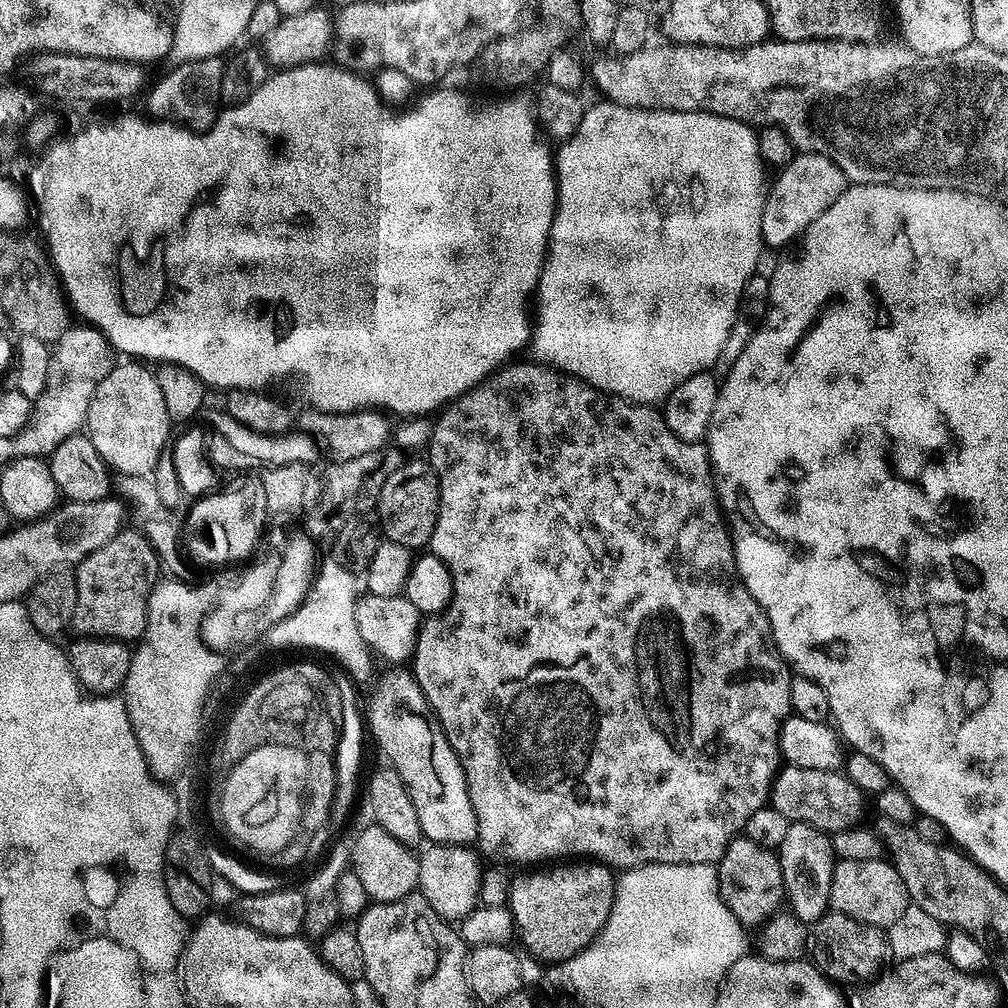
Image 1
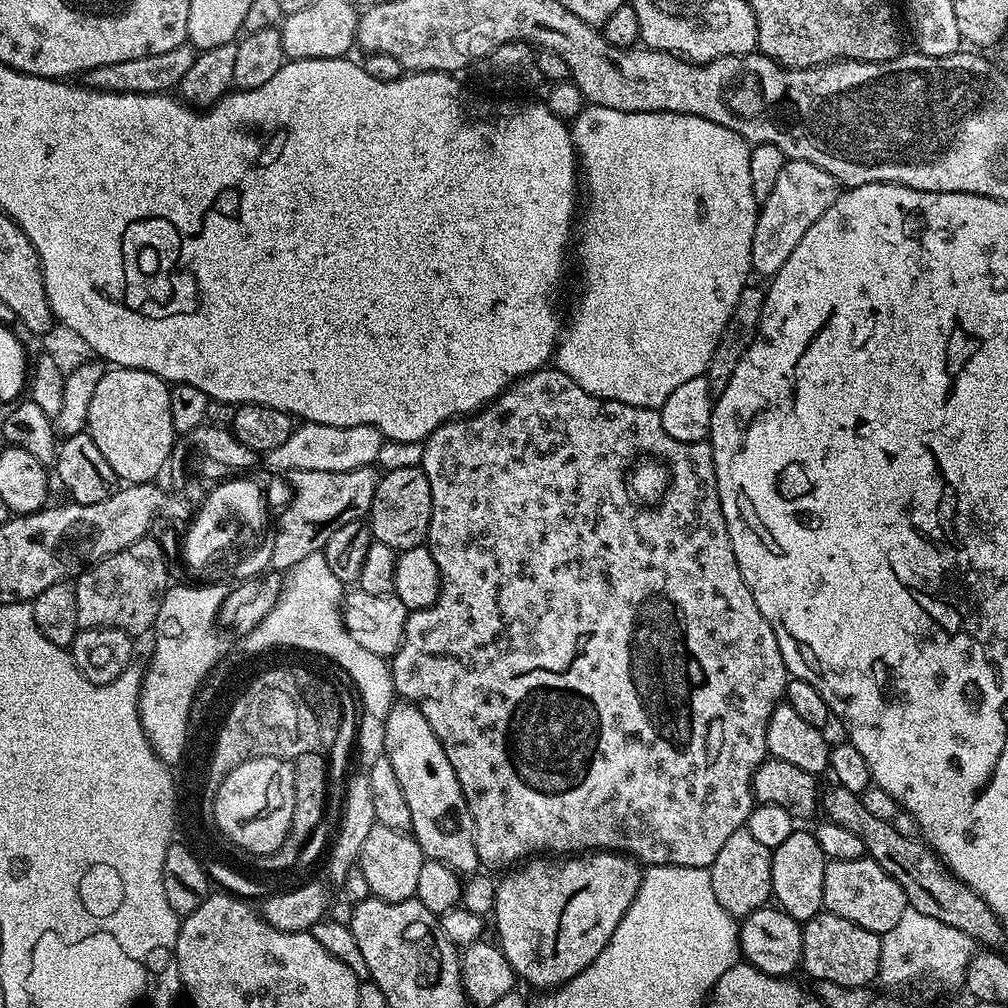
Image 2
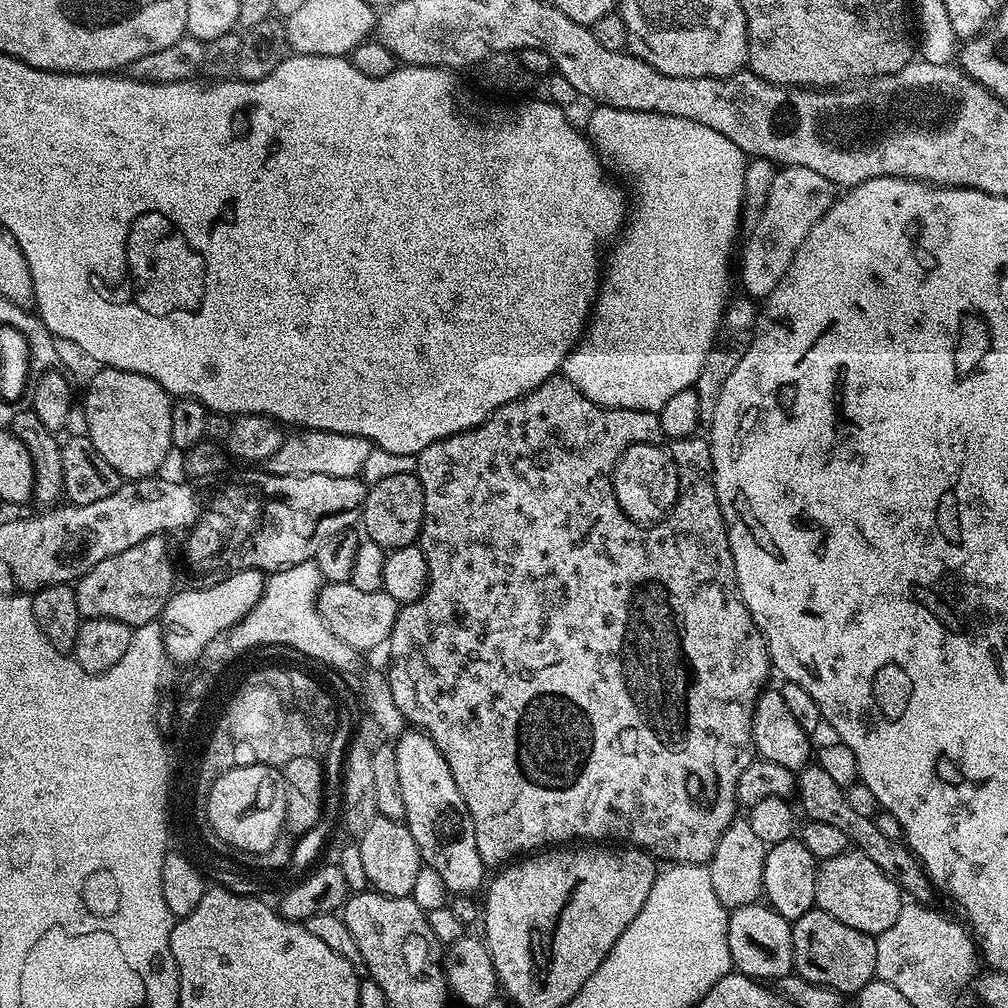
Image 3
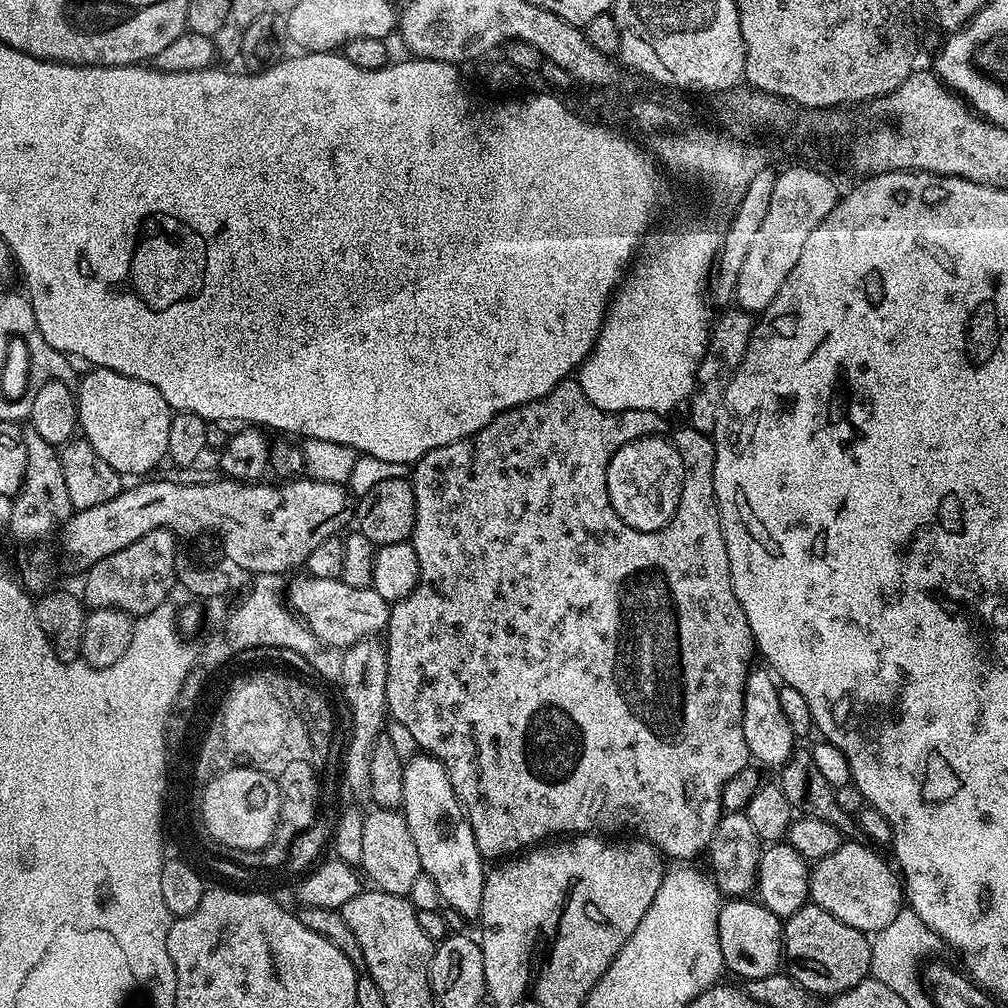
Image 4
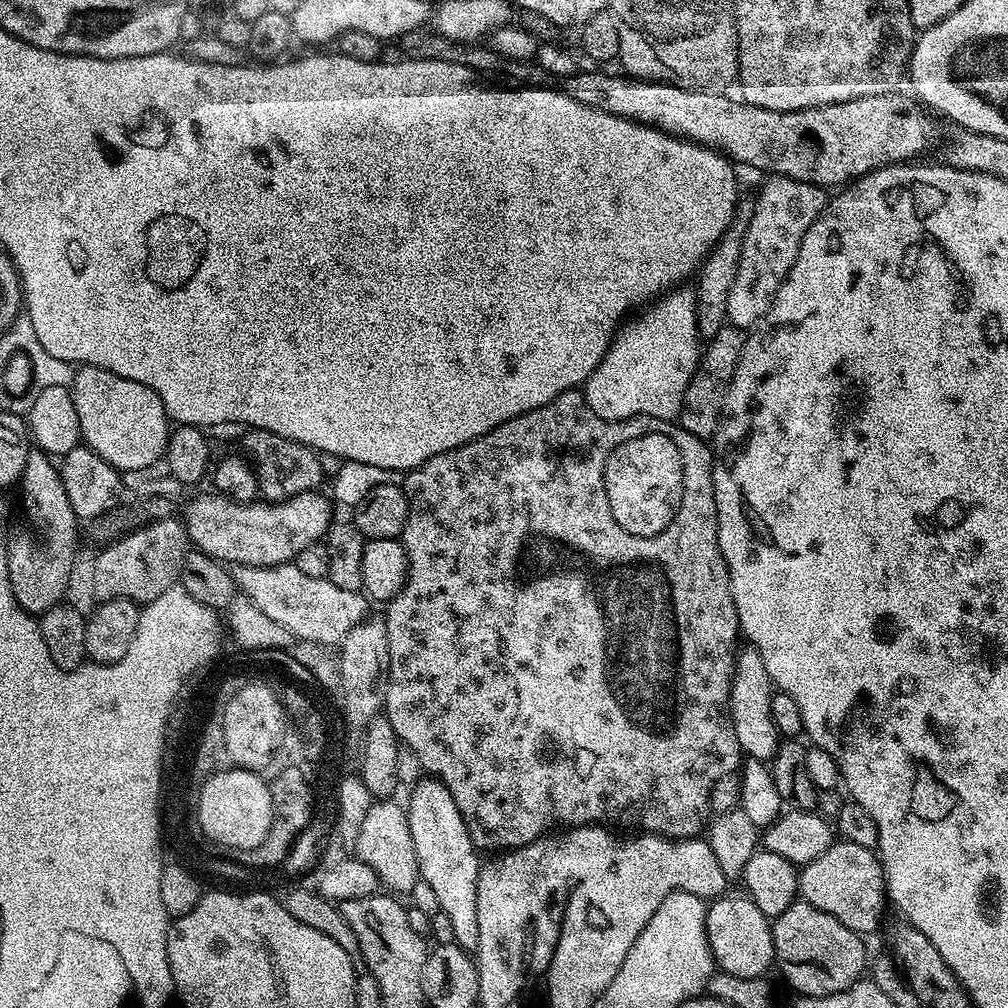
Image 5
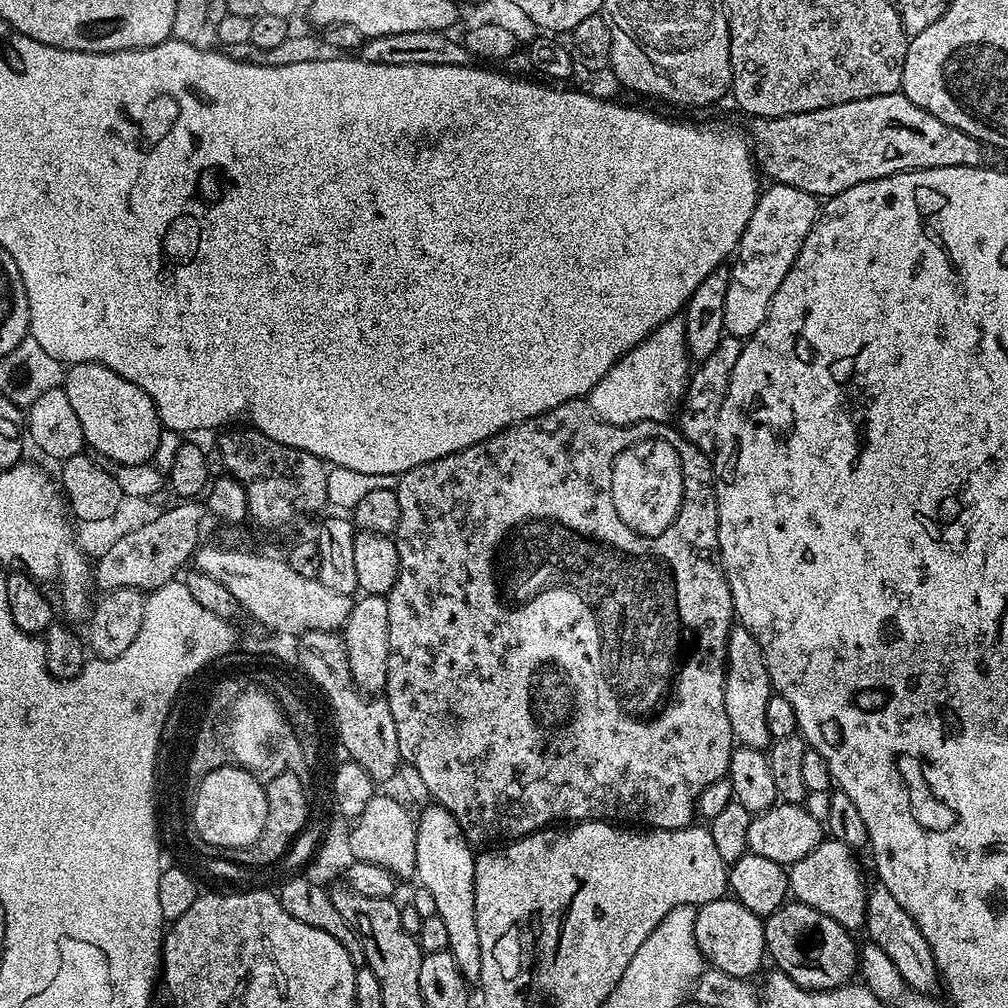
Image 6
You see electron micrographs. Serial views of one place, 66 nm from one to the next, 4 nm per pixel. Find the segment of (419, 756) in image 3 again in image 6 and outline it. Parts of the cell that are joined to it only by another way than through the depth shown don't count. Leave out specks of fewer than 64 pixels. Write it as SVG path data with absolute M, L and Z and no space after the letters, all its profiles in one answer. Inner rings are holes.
M435 802L421 807L416 820L416 875L419 887L430 890L434 898L436 915L442 918L446 925L446 938L448 939L447 951L458 962L458 968L469 982L479 981L482 970L482 945L478 943L478 918L474 914L474 866L476 856L473 845L464 837L464 831L458 822L445 808Z

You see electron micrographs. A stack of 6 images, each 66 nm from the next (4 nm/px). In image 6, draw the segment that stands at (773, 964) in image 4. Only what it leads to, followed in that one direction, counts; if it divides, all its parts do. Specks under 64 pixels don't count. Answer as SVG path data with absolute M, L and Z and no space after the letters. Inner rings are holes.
M734 898L706 902L696 908L694 940L705 961L713 968L726 970L726 974L752 978L766 964L764 920Z

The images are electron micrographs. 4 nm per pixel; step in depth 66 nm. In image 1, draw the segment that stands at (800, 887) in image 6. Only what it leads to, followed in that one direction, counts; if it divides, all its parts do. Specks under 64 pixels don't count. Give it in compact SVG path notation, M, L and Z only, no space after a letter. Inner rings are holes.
M884 858L875 860L835 861L832 870L832 885L828 891L828 902L833 912L841 912L863 924L887 929L908 909L906 886L898 870Z

